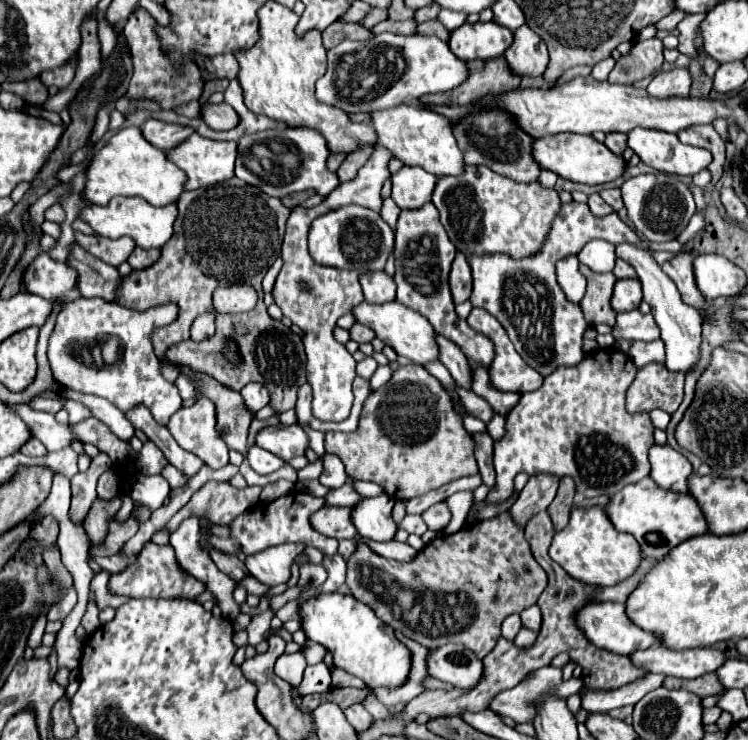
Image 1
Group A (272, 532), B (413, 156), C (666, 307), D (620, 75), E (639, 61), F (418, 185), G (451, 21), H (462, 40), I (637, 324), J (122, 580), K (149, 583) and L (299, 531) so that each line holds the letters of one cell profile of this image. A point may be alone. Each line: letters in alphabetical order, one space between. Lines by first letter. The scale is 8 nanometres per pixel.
A L
B
C
D E
F
G
H
I
J K

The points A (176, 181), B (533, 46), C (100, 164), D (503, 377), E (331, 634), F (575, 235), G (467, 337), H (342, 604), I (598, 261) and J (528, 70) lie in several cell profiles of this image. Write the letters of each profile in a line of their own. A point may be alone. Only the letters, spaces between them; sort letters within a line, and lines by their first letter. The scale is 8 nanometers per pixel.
A C
B J
D
E H
F
G
I

